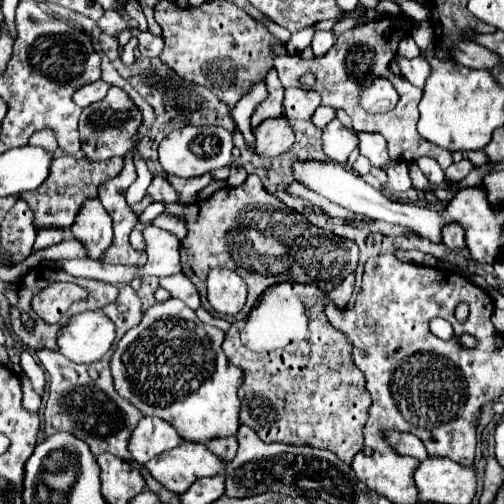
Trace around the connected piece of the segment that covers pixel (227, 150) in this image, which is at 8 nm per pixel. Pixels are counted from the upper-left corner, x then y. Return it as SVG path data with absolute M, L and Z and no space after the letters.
M185 126L173 130L167 138L159 144L159 162L167 174L179 178L195 178L217 168L223 168L231 162L233 150L233 136L225 128L219 126Z

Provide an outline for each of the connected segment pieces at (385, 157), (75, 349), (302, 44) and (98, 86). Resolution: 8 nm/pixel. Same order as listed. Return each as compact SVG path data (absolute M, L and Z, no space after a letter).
M359 134L361 136L361 144L359 144L359 152L369 158L371 166L385 170L385 166L389 166L389 162L393 162L393 158L389 156L387 150L387 142L381 134Z
M101 312L75 314L59 332L59 352L77 364L101 360L115 342L115 324Z
M315 25L306 27L293 33L286 46L287 54L291 54L292 56L300 53L303 49L311 44L314 34Z
M97 80L97 82L93 82L93 84L87 84L87 86L79 88L79 90L73 94L73 102L75 102L77 106L85 108L87 104L93 104L93 102L103 100L103 98L107 96L109 88L111 88L111 84L107 84L107 82L103 82L103 80Z

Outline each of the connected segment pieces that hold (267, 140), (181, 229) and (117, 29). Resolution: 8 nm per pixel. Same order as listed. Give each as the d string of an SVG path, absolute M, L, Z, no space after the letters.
M273 118L273 120L263 120L255 130L253 130L255 138L257 138L257 148L255 152L261 158L275 158L281 156L283 152L287 152L291 148L291 144L295 142L295 134L293 130L287 126L285 118Z
M161 212L161 214L153 220L153 224L157 224L159 228L165 228L165 230L177 234L179 238L185 236L185 220L179 220L179 216L173 216L173 214L169 214L169 212Z
M107 10L97 24L109 36L119 36L123 30L133 30L135 28L135 22L121 20L121 14L117 14L115 10Z

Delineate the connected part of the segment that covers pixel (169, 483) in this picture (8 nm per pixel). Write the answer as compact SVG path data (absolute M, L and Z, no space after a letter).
M185 440L177 448L149 460L145 468L167 490L183 494L197 478L223 474L225 464L229 462L221 460L221 456L213 456L213 452L205 448L205 444L193 444Z

